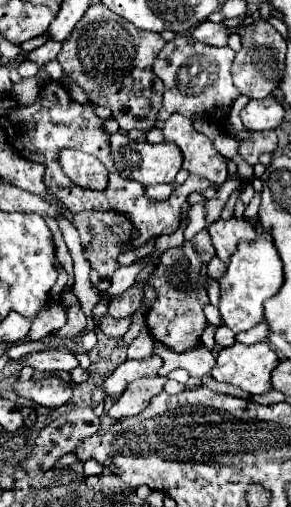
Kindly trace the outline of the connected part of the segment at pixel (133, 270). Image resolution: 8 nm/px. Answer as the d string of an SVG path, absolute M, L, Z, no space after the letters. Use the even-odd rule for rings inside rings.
M139 259L127 267L119 267L113 277L111 277L111 287L107 291L103 291L103 297L113 297L113 295L119 295L123 291L127 291L131 285L133 285L133 279L135 275L145 267L147 263L141 263Z

